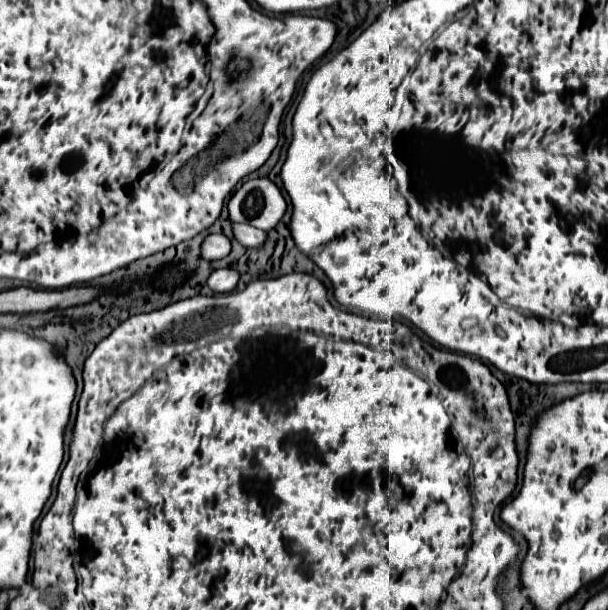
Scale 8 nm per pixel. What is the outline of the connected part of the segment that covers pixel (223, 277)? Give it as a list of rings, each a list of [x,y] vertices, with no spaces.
[[[213,270],[207,284],[215,292],[233,292],[239,284],[241,274],[237,270]]]

